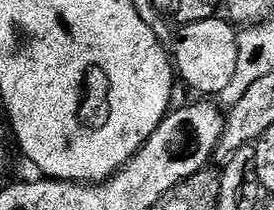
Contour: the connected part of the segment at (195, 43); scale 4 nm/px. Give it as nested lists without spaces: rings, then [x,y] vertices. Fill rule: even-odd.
[[[223,17],[184,24],[174,36],[173,47],[176,72],[180,80],[185,81],[184,86],[191,87],[203,97],[220,96],[229,82],[233,81],[234,70],[237,69],[238,35],[239,31]]]

